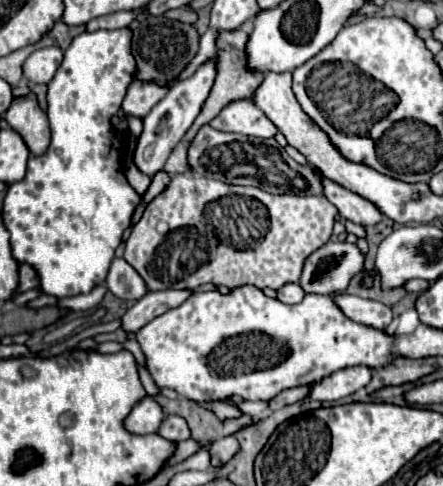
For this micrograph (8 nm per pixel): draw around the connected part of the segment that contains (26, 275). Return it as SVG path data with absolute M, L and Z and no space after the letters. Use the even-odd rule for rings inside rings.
M22 263L20 265L20 287L18 287L18 293L24 293L24 291L34 289L38 285L40 285L40 281L38 281L38 273L34 273L34 267Z

